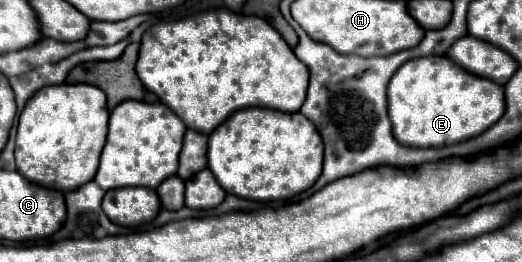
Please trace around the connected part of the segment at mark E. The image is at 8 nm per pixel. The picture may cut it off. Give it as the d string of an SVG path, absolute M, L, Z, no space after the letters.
M447 55L417 57L401 65L389 81L387 101L397 141L411 147L439 147L471 139L505 113L503 87L465 71Z

